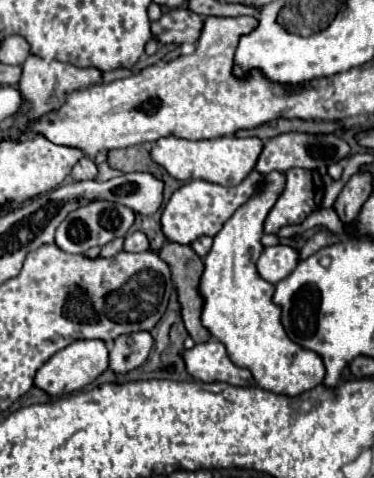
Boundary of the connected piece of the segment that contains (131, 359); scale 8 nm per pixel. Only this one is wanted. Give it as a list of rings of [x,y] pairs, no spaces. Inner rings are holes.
[[[149,331],[119,335],[109,345],[109,367],[115,373],[127,373],[145,363],[151,347],[153,337]]]

